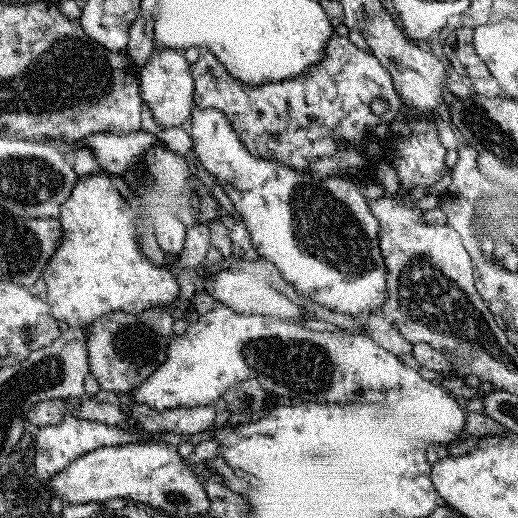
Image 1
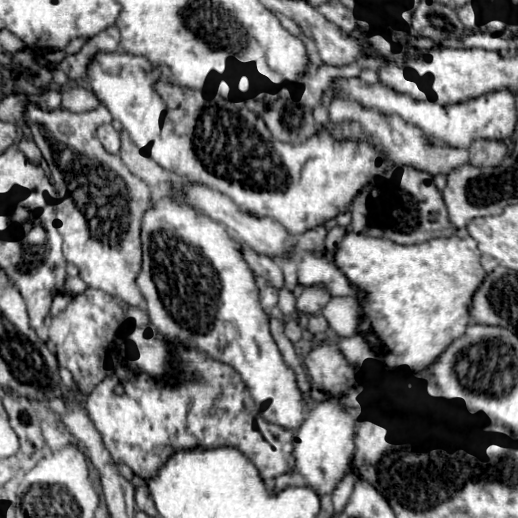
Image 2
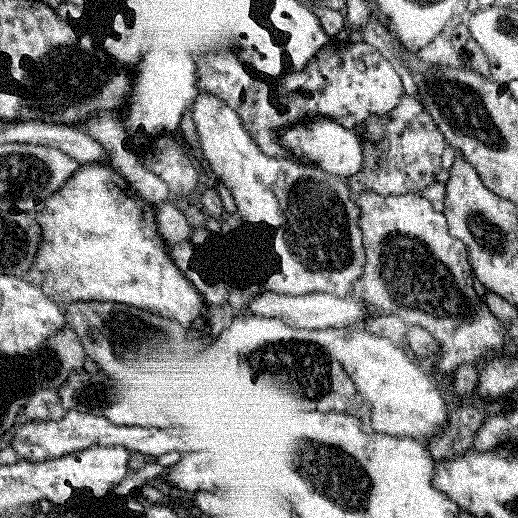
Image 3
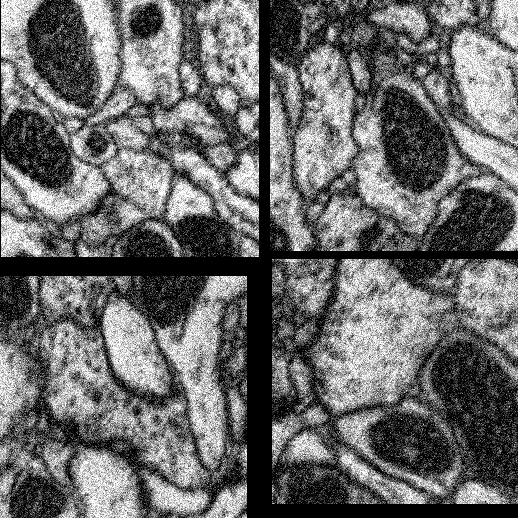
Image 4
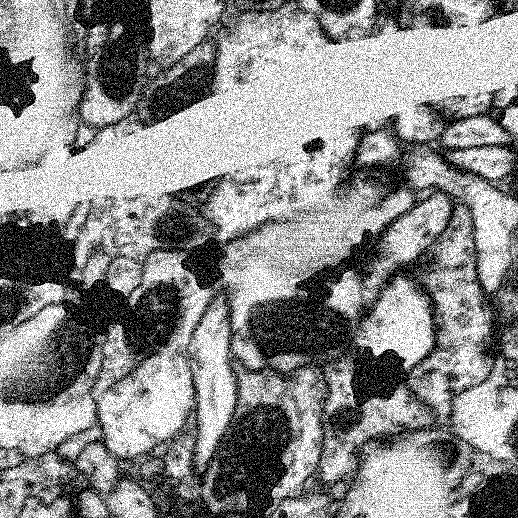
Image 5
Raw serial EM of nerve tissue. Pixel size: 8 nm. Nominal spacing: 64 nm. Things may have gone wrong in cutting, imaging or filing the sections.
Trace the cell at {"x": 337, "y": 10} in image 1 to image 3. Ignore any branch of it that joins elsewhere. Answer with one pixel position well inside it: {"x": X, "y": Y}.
{"x": 331, "y": 22}

